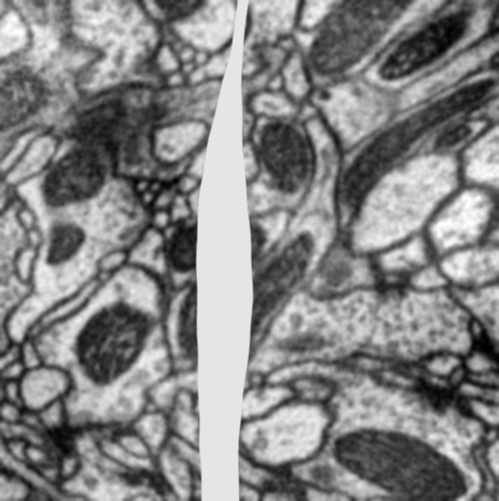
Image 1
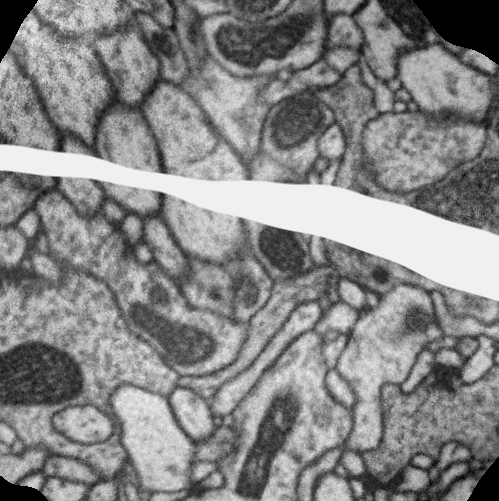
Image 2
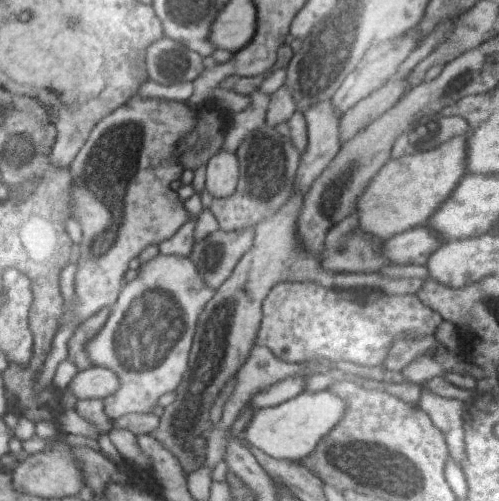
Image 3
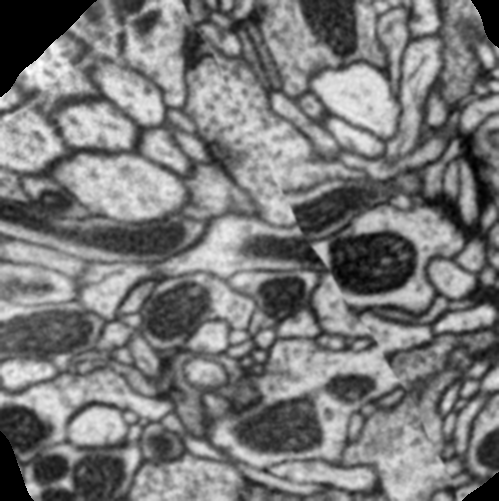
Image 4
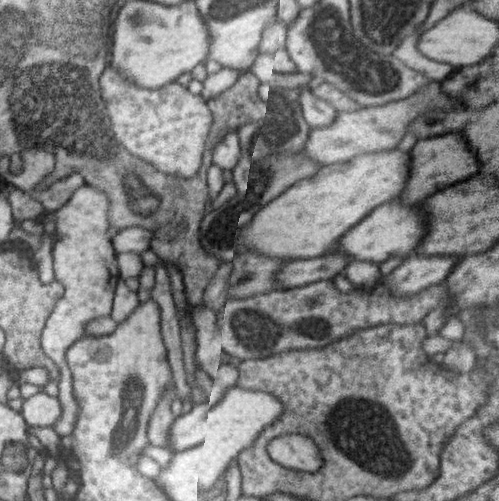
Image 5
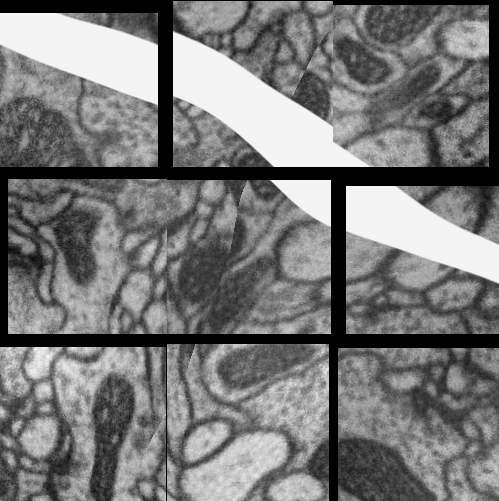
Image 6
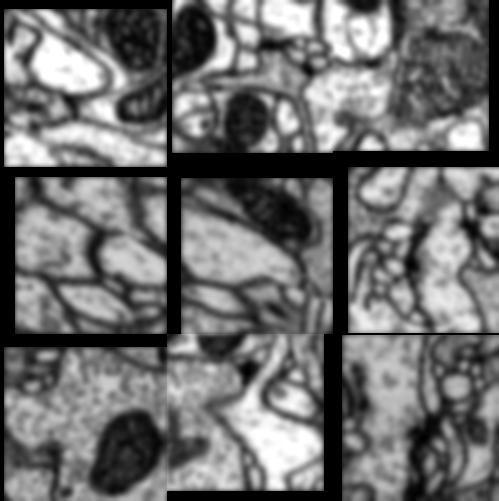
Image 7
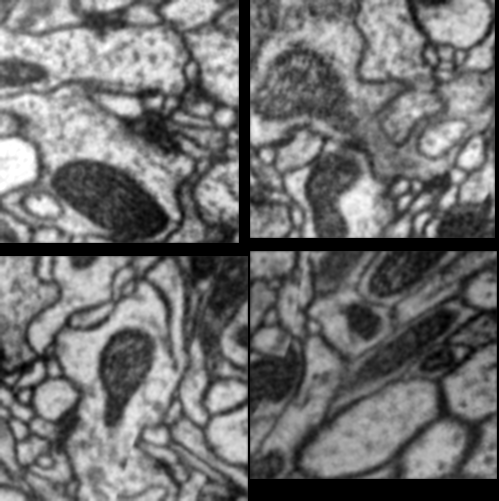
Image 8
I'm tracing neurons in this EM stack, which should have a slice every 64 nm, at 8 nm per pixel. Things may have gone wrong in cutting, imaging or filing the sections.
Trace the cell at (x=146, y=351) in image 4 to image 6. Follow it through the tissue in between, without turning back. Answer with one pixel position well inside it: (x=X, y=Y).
(x=290, y=80)

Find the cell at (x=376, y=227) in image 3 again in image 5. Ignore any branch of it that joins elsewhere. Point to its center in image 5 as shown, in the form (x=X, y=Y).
(x=306, y=220)

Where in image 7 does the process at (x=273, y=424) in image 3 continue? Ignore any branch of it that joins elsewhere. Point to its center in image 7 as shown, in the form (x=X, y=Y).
(x=279, y=446)

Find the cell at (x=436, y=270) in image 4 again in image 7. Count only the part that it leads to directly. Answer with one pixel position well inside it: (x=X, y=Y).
(x=454, y=387)

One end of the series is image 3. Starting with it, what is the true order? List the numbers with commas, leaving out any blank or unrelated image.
3, 4, 1, 8, 6, 2, 5, 7

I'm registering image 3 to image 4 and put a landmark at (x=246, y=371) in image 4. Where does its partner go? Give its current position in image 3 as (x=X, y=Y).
(x=175, y=175)

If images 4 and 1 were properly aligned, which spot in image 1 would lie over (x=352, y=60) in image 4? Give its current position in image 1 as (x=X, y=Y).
(x=329, y=447)

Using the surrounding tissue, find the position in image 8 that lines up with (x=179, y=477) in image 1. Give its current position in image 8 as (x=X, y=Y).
(x=194, y=469)

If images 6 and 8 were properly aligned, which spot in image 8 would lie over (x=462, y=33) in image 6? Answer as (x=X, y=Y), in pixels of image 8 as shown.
(x=470, y=281)

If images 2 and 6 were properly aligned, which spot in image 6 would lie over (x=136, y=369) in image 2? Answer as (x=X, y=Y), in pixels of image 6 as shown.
(x=276, y=412)

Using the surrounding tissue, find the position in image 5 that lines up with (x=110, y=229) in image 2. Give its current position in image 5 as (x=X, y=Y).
(x=383, y=281)

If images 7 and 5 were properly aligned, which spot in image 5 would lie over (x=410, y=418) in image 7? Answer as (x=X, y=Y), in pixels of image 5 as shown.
(x=81, y=441)

